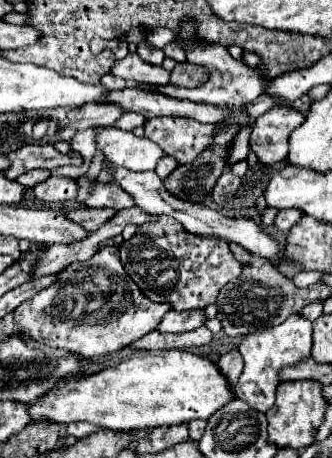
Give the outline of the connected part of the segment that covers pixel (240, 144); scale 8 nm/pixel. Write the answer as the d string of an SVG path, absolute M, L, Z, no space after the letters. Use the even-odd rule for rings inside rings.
M243 126L239 136L233 140L233 150L229 154L229 164L235 164L235 162L247 158L247 152L249 152L249 132L251 132L251 126Z

